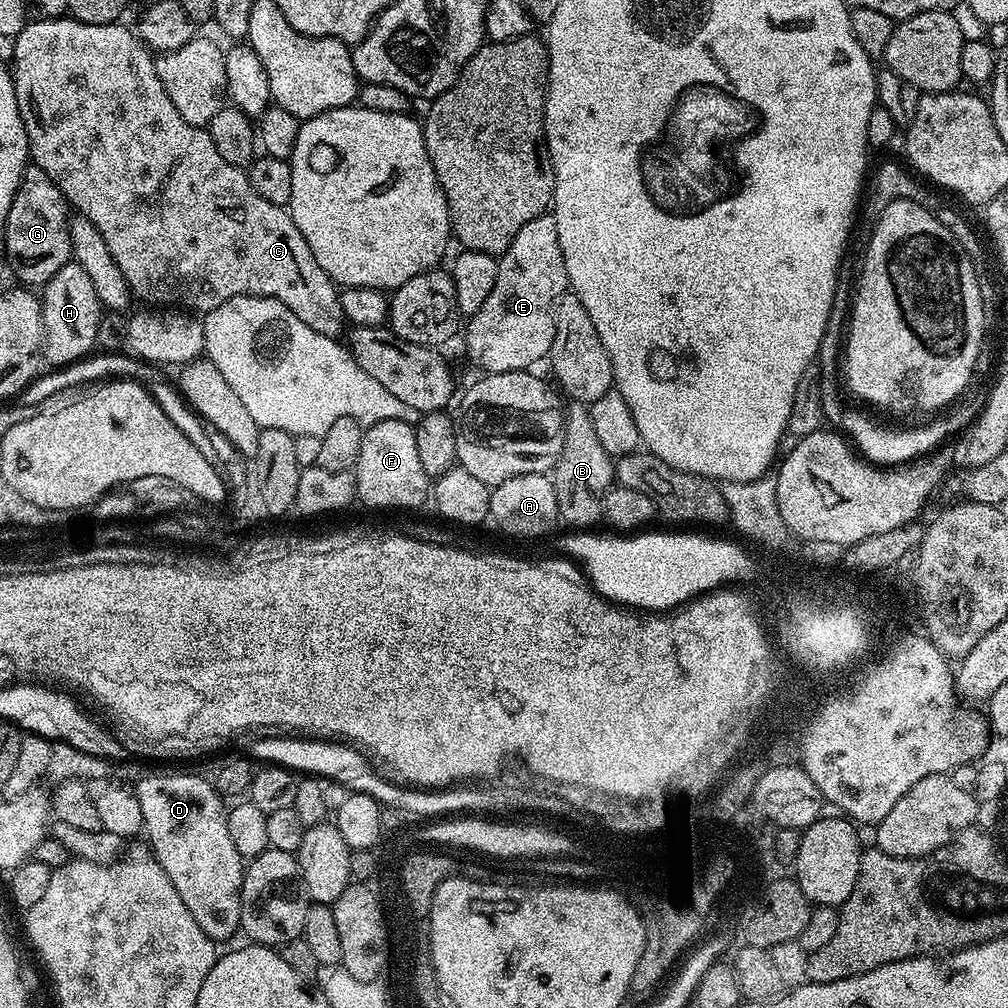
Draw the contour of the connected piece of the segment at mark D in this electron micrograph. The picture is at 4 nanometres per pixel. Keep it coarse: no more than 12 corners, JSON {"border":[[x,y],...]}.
{"border":[[213,781],[134,784],[142,832],[194,922],[239,933],[246,864]]}

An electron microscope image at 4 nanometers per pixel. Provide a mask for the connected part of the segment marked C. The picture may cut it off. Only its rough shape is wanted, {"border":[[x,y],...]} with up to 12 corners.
{"border":[[33,19],[28,155],[131,295],[346,328],[124,22]]}

